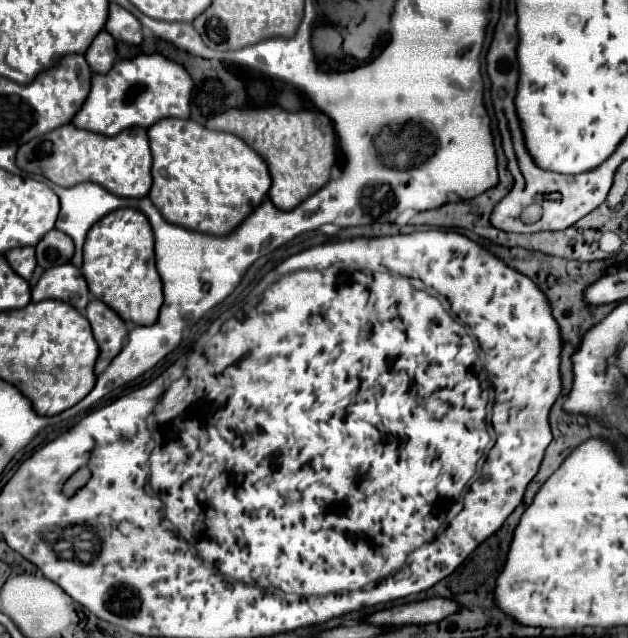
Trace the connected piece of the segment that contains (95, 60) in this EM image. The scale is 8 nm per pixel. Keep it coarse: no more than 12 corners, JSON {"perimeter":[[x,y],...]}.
{"perimeter":[[102,30],[84,56],[96,74],[108,74],[116,40]]}

